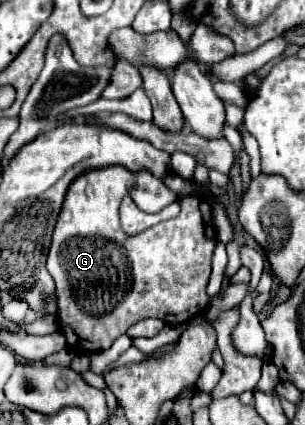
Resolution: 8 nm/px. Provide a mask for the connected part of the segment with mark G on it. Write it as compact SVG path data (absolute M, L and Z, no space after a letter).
M102 167L98 171L84 171L70 183L62 203L62 215L58 215L58 223L52 235L46 267L56 281L58 323L66 335L66 343L72 349L82 349L86 353L108 349L118 335L126 333L142 319L160 317L168 321L188 321L186 315L190 311L200 313L202 305L206 307L206 285L212 271L210 257L216 243L216 233L210 223L206 201L200 197L184 197L178 217L130 237L120 229L118 221L118 205L124 193L128 193L140 209L150 211L160 211L164 205L174 201L174 193L170 193L158 177L150 175L150 171L134 173L126 167Z

